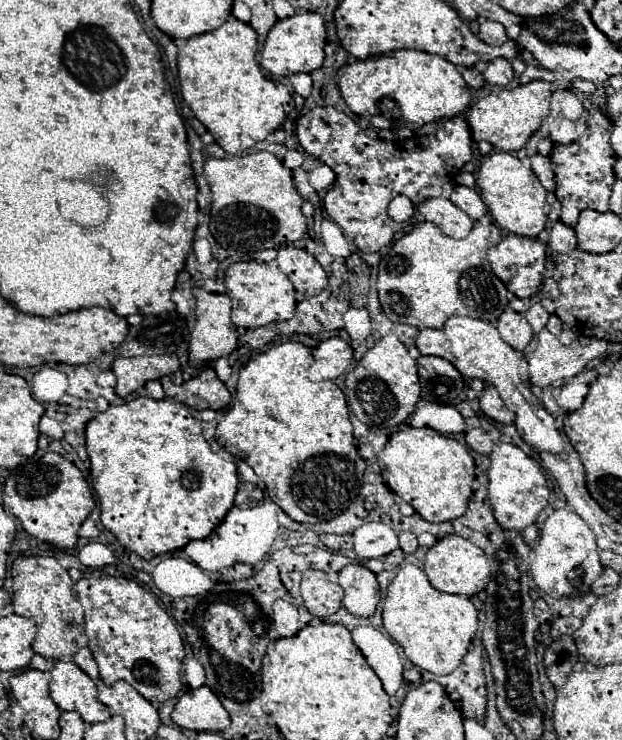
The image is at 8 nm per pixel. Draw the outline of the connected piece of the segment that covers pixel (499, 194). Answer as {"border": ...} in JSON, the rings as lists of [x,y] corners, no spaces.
{"border":[[[492,152],[478,172],[478,184],[494,220],[504,230],[532,238],[544,230],[548,222],[546,192],[532,174],[528,160],[518,160],[510,152]]]}

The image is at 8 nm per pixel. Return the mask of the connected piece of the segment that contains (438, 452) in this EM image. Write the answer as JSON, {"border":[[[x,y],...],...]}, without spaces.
{"border":[[[402,426],[388,436],[384,450],[378,454],[378,466],[384,482],[424,520],[456,520],[464,514],[474,480],[474,459],[466,444],[432,428]]]}

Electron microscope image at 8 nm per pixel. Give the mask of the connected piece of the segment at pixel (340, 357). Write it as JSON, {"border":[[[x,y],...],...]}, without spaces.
{"border":[[[332,336],[318,344],[314,364],[310,366],[310,378],[334,380],[350,366],[350,360],[352,360],[352,346],[346,340]]]}

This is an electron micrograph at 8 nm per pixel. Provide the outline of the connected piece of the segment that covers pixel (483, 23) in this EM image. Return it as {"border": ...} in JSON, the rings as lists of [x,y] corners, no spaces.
{"border":[[[480,18],[478,38],[486,44],[492,44],[492,46],[502,46],[504,42],[510,40],[508,34],[506,34],[506,28],[500,22],[490,20],[490,18]]]}

